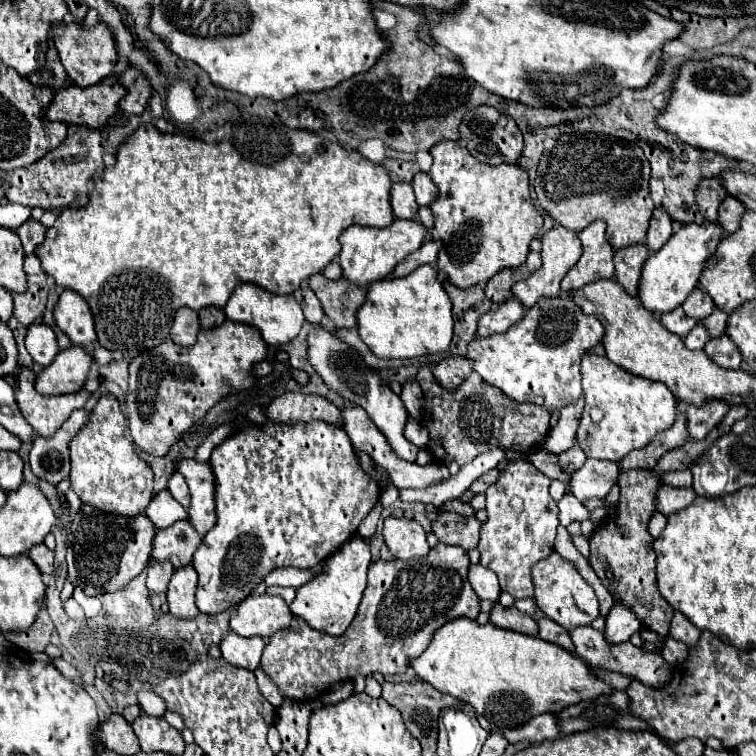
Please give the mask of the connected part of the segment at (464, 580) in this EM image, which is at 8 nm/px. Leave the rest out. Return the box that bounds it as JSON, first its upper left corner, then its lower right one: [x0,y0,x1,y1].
[262,543,480,701]

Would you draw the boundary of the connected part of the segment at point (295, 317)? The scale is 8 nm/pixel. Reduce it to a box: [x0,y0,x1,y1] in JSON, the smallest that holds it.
[224,283,304,345]

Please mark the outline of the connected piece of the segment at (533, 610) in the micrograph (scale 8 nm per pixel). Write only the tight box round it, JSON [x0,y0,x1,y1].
[514,599,538,619]

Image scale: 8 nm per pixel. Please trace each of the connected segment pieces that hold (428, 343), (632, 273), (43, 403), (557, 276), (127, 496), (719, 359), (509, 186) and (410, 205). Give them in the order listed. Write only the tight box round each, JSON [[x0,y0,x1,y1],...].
[[356,265,452,359],[614,245,650,297],[16,369,90,437],[512,225,580,307],[70,393,152,517],[704,335,742,369],[430,141,542,289],[390,183,418,219]]

